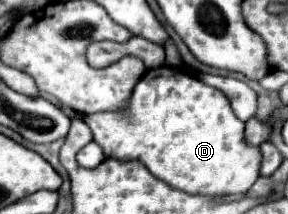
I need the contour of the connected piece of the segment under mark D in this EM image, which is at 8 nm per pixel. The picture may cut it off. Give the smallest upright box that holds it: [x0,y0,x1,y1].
[84,65,262,195]

